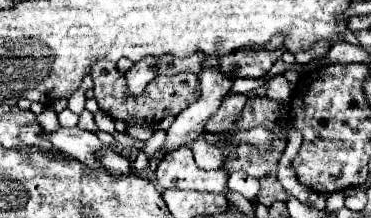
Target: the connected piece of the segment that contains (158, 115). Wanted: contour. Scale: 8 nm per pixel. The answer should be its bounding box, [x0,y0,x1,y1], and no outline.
[91,60,199,126]

